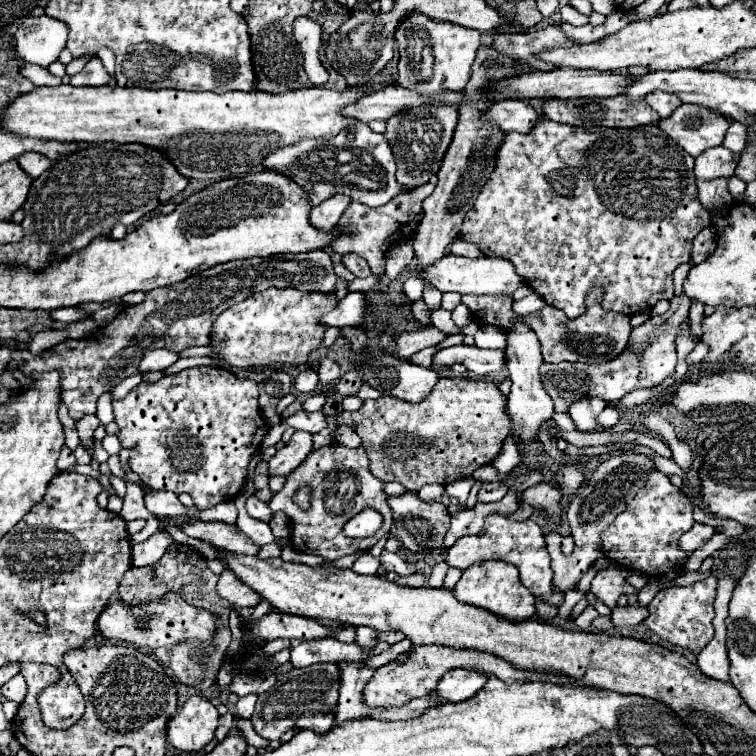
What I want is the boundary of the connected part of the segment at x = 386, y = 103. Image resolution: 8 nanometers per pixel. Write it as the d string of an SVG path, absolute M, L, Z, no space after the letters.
M390 84L380 88L376 94L368 94L360 98L356 104L348 104L348 108L344 108L344 116L352 116L368 124L372 120L388 120L390 116L394 116L404 108L422 106L424 100L426 98L414 90L400 88L400 86L396 88Z

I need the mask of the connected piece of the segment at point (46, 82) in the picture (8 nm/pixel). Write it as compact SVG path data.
M22 64L20 66L20 74L26 76L28 80L32 80L36 86L58 86L62 80L52 76L46 68L40 66L32 66L32 64Z

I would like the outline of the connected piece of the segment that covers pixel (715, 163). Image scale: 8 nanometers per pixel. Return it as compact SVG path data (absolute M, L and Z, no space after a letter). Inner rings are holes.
M714 146L714 148L704 150L696 158L694 174L698 180L712 180L712 178L720 178L720 176L730 178L730 176L734 176L738 160L740 160L740 154L734 154L724 146Z

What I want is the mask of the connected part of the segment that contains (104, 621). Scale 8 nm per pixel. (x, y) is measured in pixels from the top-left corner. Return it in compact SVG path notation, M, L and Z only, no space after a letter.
M166 594L164 600L142 604L136 608L128 608L120 600L108 604L98 618L98 630L102 632L104 638L128 642L128 644L148 648L148 650L154 650L158 646L174 646L186 640L200 640L202 642L200 652L202 652L210 646L210 640L216 634L216 622L218 618L214 618L210 612L188 606L176 594L174 596Z

